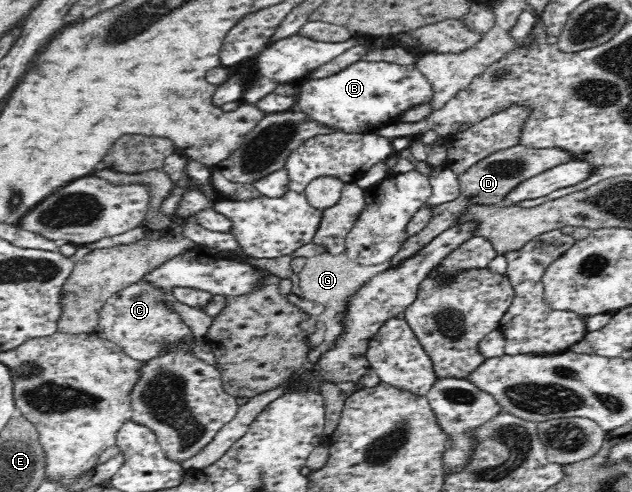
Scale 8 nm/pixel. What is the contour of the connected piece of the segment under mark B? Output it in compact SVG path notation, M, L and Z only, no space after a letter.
M357 61L338 73L317 80L304 81L295 93L294 109L304 113L310 120L322 124L334 131L351 134L368 134L380 124L396 124L399 117L410 108L423 103L430 103L433 98L433 87L426 76L415 66L400 65L397 61Z

